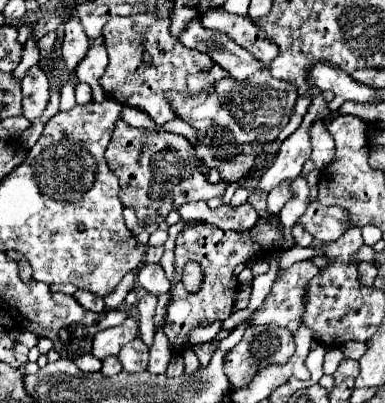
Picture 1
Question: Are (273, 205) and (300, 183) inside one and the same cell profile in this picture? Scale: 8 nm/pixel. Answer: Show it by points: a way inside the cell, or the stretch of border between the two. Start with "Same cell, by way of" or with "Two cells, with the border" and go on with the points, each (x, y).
Two cells, with the border (277, 217), (279, 216), (279, 213), (281, 213), (281, 211), (285, 208), (285, 205), (294, 197), (294, 193), (292, 190), (292, 180)

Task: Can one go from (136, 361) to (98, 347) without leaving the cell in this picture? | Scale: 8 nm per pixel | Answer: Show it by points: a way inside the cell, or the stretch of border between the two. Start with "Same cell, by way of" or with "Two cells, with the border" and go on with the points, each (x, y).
Two cells, with the border (117, 356), (119, 354), (119, 351), (121, 351), (121, 349), (123, 349), (125, 345), (128, 345), (133, 339), (135, 339), (135, 337), (138, 336)

